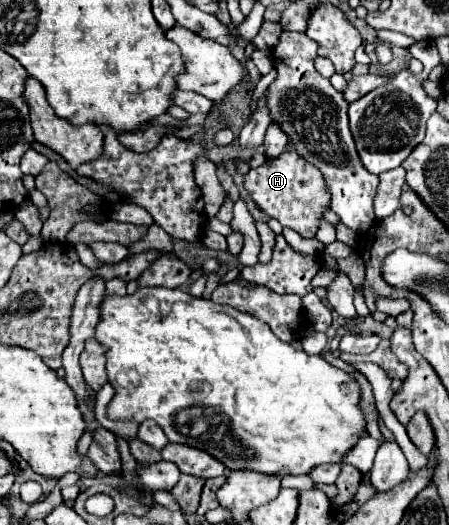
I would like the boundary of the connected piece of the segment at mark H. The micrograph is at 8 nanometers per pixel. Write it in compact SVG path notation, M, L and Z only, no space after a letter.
M286 151L278 159L268 159L264 165L250 169L244 177L244 187L268 217L278 219L284 227L292 227L302 237L316 235L318 219L330 203L330 195L326 193L326 183L320 171L294 151Z

